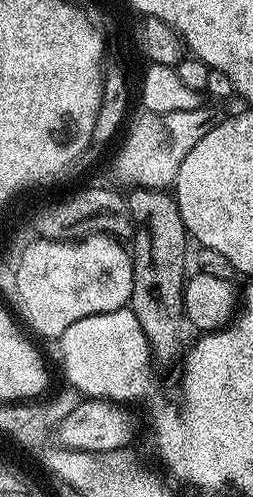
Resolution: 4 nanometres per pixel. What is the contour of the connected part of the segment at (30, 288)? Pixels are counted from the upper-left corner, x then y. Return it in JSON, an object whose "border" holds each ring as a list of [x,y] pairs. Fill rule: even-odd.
{"border":[[[94,235],[79,241],[49,241],[47,239],[35,239],[22,251],[20,251],[18,263],[18,286],[21,308],[19,316],[28,320],[27,328],[37,338],[52,337],[59,339],[78,319],[86,319],[90,315],[102,315],[110,311],[118,311],[125,308],[132,300],[132,255],[127,248],[123,249],[115,238],[106,235]]]}

